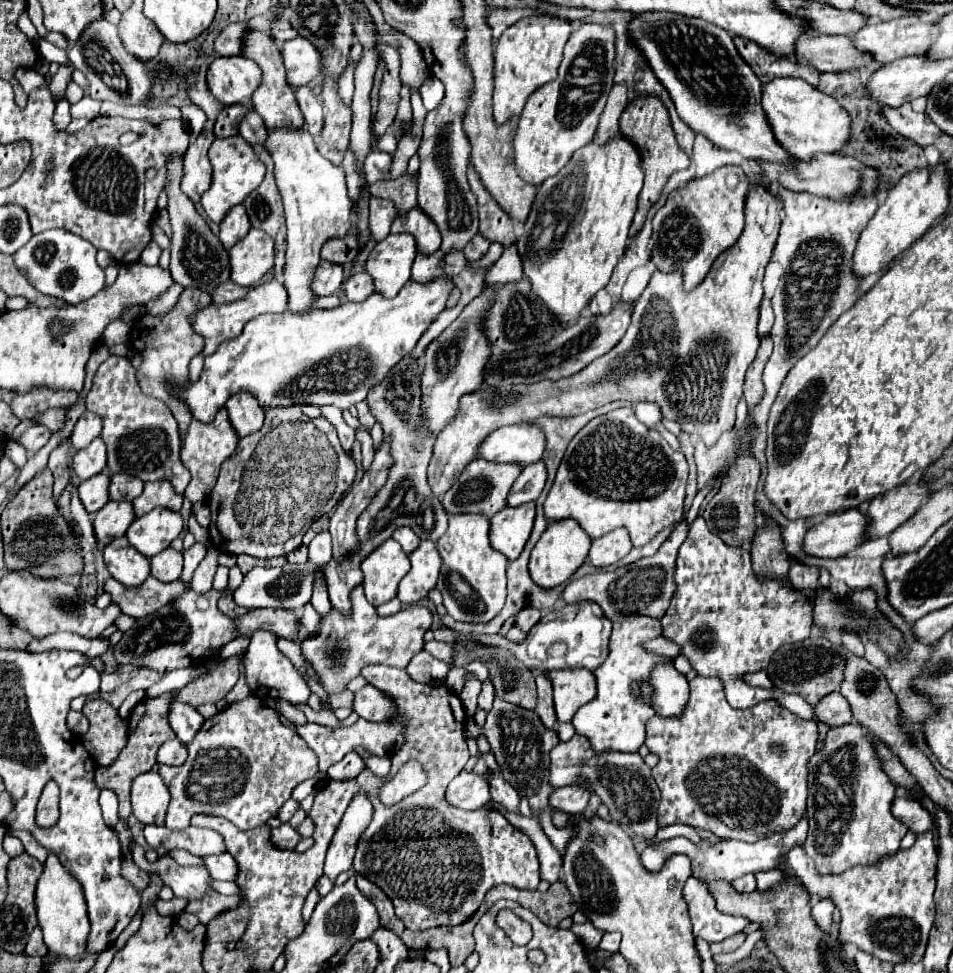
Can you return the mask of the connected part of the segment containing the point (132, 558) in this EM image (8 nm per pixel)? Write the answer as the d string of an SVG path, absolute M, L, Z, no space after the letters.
M126 536L114 538L104 548L104 562L118 582L126 586L140 586L150 576L150 560L142 556Z

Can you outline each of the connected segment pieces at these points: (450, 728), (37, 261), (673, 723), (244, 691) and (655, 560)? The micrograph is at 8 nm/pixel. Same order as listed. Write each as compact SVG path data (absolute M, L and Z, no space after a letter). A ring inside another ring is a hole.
M366 666L362 670L362 676L376 686L378 690L384 690L390 694L398 704L398 718L408 720L408 734L406 744L400 752L392 758L390 774L383 780L374 776L368 768L362 770L362 774L354 780L354 788L366 790L372 804L374 804L374 818L366 832L362 834L354 858L354 870L362 876L366 876L370 882L378 884L394 902L396 916L406 924L410 930L428 930L434 926L454 926L466 922L482 904L486 892L502 882L508 882L518 888L536 890L540 882L540 862L536 848L532 840L514 828L506 816L496 808L480 808L474 812L460 810L446 800L446 786L452 778L458 776L462 766L468 762L468 746L466 746L466 712L456 694L452 694L444 684L420 684L410 678L406 670L398 668L386 668L386 666ZM410 760L416 760L422 764L426 772L426 784L410 794L406 800L386 806L380 802L380 788L386 781L392 779L400 768Z
M60 228L34 234L30 242L14 254L14 262L24 272L24 276L36 286L36 290L46 296L62 298L70 304L88 300L92 294L100 292L106 286L104 270L96 262L96 248L80 236L74 236Z
M696 676L690 680L690 702L680 716L654 716L646 724L646 746L660 756L658 766L652 768L652 776L662 792L658 824L688 824L710 830L718 838L744 842L754 842L762 836L794 828L806 814L806 764L816 752L816 744L816 720L802 720L776 700L762 700L746 710L732 708L720 678Z
M240 674L240 679L232 688L230 692L225 696L225 700L228 704L238 702L241 700L244 700L251 694L250 689L248 688L248 685L246 684L246 680L243 676L243 674Z
M682 518L654 556L640 558L640 560L636 560L628 566L620 566L612 572L598 572L598 574L590 574L590 576L572 580L566 586L562 600L566 604L574 604L576 600L594 600L596 604L600 604L600 608L606 612L606 616L610 616L612 622L618 622L628 614L648 614L648 616L662 618L666 614L666 608L670 606L670 600L674 594L674 562L678 556L678 548L686 540L686 536L688 536L688 522L686 522L686 518Z

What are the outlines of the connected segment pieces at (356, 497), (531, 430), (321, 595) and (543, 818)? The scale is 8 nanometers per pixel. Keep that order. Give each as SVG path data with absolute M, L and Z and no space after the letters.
M384 440L384 444L380 446L380 450L376 452L374 456L374 462L372 462L372 468L364 474L364 478L346 494L346 498L340 500L336 512L332 514L330 518L330 534L332 534L332 548L334 548L334 558L336 560L342 560L344 554L352 552L356 546L358 546L358 540L356 540L356 532L354 532L354 526L356 526L356 518L366 510L366 506L370 504L370 500L376 496L376 492L382 488L382 484L386 484L386 472L390 468L392 460L390 460L390 454L388 454L388 444Z
M514 424L498 428L478 450L478 456L492 462L518 462L522 466L542 460L546 436L536 424Z
M322 572L316 573L316 581L311 597L311 604L320 616L326 616L331 610L327 584Z
M534 812L539 816L539 824L546 832L546 836L550 838L550 842L554 844L554 848L562 854L568 840L574 836L576 832L576 822L568 822L564 827L556 827L552 822L552 815L549 812Z

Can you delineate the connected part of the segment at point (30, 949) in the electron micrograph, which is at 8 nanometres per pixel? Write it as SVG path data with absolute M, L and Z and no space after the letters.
M36 926L34 930L32 930L32 934L30 934L30 938L28 938L28 944L26 944L26 952L28 952L28 956L32 954L36 954L36 956L44 956L48 950L46 950L46 946L42 944L42 930Z

